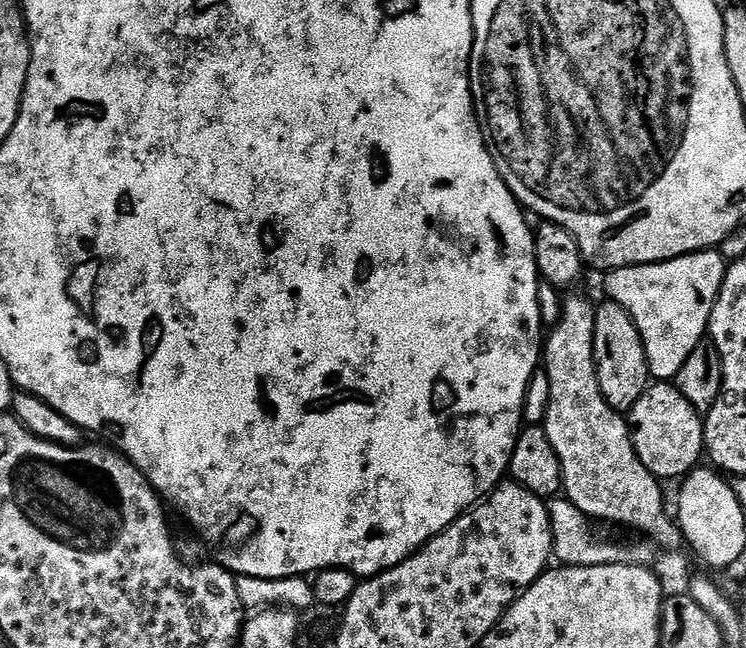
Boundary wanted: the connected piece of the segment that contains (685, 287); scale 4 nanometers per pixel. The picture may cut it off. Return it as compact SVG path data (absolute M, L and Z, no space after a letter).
M719 251L692 252L688 256L679 256L673 260L663 260L660 264L635 264L625 268L613 268L607 273L604 288L607 299L613 300L638 326L638 334L644 343L648 359L648 374L656 382L675 381L678 370L690 354L709 335L708 323L712 321L712 311L724 281L726 262Z

